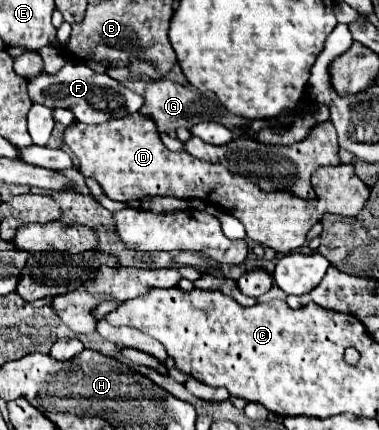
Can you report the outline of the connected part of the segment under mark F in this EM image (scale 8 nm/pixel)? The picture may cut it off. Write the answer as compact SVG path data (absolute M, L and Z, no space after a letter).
M68 62L58 74L38 74L28 82L28 94L32 102L48 106L48 108L68 108L74 112L76 120L84 124L100 124L108 118L122 118L124 114L138 112L142 106L142 96L134 94L120 82L112 80L108 74L92 72L84 64Z

